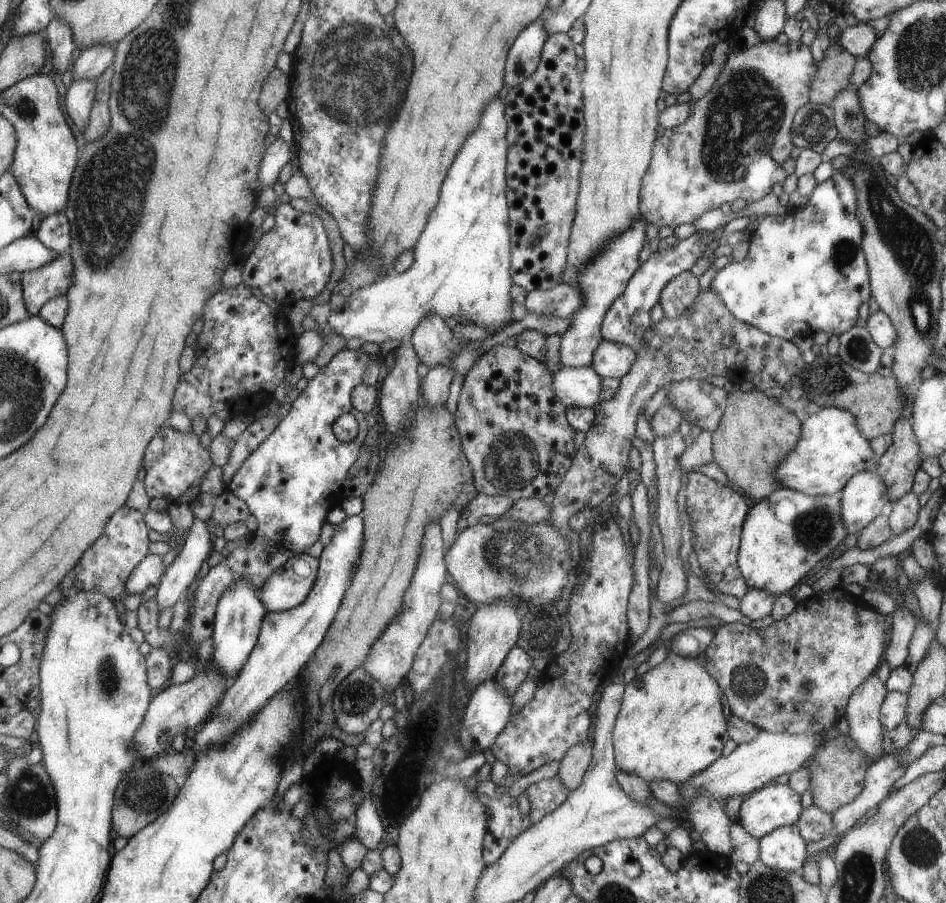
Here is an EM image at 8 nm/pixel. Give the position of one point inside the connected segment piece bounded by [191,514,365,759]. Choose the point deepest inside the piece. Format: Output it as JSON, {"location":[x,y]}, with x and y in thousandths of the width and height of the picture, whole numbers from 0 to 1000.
{"location":[303,708]}

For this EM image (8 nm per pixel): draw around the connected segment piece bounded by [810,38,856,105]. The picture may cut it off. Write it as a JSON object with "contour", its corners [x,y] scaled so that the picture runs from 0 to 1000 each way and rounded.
{"contour":[[[879,42],[871,55],[871,65],[864,71],[860,91],[857,92],[857,111],[864,115],[877,115],[882,106],[896,95],[905,63],[897,60]]]}

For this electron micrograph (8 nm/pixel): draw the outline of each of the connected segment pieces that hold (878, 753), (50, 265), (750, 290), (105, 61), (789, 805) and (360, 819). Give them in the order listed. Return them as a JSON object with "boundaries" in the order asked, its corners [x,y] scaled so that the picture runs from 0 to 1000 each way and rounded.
{"boundaries":[[[[921,745],[903,762],[894,780],[892,794],[896,800],[897,817],[922,844],[936,835],[931,829],[930,782],[937,766],[936,759]]],[[[71,278],[40,298],[23,302],[30,344],[41,349],[53,332],[71,327],[78,313],[78,286]]],[[[893,187],[883,188],[874,199],[864,203],[847,230],[802,241],[799,255],[793,259],[788,286],[783,290],[770,291],[752,308],[751,318],[779,354],[831,378],[864,367],[887,372],[904,360],[908,337],[919,330],[920,308],[916,308],[918,295],[914,295],[910,271],[911,247],[905,238],[904,204],[900,196],[888,192],[893,192]]],[[[101,50],[93,53],[91,56],[84,58],[85,63],[80,66],[77,76],[78,89],[95,89],[103,87],[111,80],[116,71],[121,69],[123,56],[117,50]]],[[[813,866],[783,888],[779,911],[800,930],[818,917],[838,914],[847,899],[845,880],[833,868]]],[[[392,879],[383,885],[375,904],[375,928],[379,929],[388,941],[396,940],[403,930],[406,917],[395,894],[395,887],[392,886]]]]}

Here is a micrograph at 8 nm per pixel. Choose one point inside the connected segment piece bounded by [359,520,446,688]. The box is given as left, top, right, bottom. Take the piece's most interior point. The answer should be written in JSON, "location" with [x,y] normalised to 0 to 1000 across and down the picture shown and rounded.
{"location":[411,729]}

